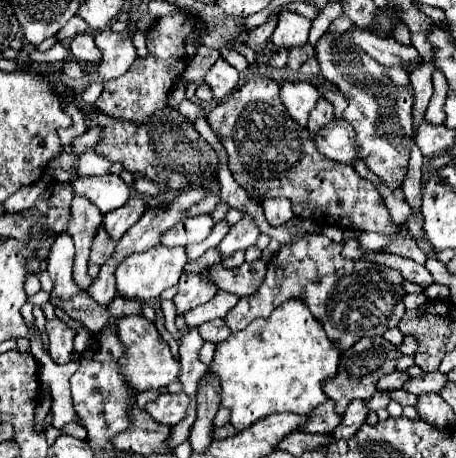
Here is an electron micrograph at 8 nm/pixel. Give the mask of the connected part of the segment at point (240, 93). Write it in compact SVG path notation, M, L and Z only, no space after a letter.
M251 78L241 88L237 88L227 100L221 100L207 116L213 132L219 136L223 146L229 154L229 170L235 178L235 182L255 200L265 198L289 198L293 204L293 214L301 218L317 220L321 226L339 226L339 228L353 228L363 232L381 232L381 234L395 234L397 226L393 226L389 212L383 204L381 194L377 188L361 178L357 170L349 164L339 164L335 160L327 160L325 156L319 156L315 152L315 144L311 140L311 134L307 128L295 124L291 116L287 116L287 110L283 108L283 102L279 100L279 84L271 78Z

